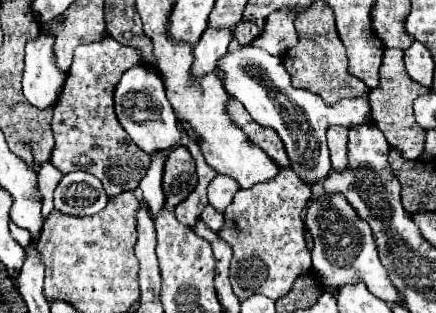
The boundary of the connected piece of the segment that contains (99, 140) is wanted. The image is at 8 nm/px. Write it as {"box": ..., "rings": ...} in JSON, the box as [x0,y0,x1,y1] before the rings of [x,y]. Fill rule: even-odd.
{"box":[52,36,150,196],"rings":[[[104,36],[100,42],[82,44],[74,52],[66,84],[54,106],[52,132],[56,146],[52,150],[52,164],[62,174],[74,170],[94,174],[102,180],[108,196],[138,188],[150,162],[150,154],[142,152],[130,136],[126,136],[114,114],[116,84],[128,68],[138,64],[142,64],[140,50],[116,42],[112,36]]]}

